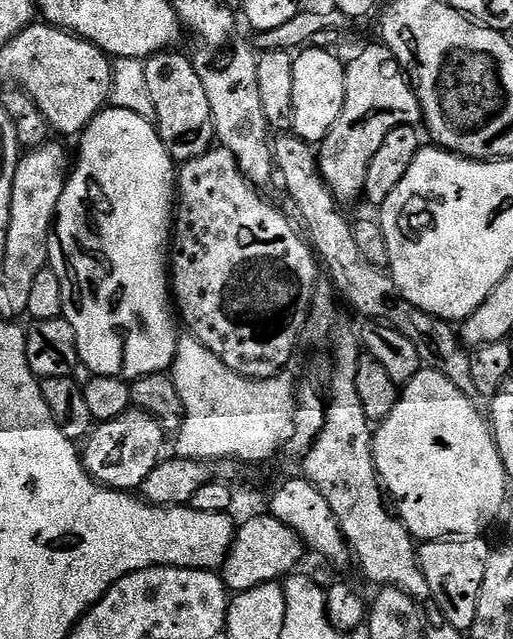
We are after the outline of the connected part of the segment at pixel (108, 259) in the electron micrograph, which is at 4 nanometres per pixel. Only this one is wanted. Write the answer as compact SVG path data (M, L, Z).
M113 108L102 110L86 125L86 129L80 135L80 141L82 143L78 146L78 158L76 154L76 161L67 177L64 192L60 196L58 211L54 213L54 228L50 235L48 259L49 269L54 270L56 276L60 276L60 289L64 291L62 317L68 320L68 324L72 324L72 332L76 332L78 361L83 367L87 366L90 369L91 375L135 380L153 374L165 374L174 365L180 337L179 323L172 309L172 274L168 269L168 251L172 246L172 223L176 217L176 163L160 140L155 123L138 116L135 112Z

